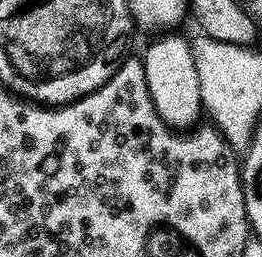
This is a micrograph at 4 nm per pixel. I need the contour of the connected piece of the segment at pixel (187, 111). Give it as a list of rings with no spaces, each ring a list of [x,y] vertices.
[[[175,32],[156,38],[159,39],[144,54],[141,54],[141,61],[145,68],[145,84],[149,88],[153,108],[157,108],[157,116],[161,116],[163,123],[172,130],[186,132],[200,121],[204,113],[191,43],[187,38],[178,38]]]

